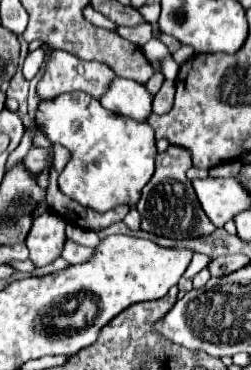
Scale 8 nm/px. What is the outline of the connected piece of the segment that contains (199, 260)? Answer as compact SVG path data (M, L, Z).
M194 253L189 266L183 274L183 277L192 280L198 272L208 266L210 261L211 258L208 256L200 253Z

